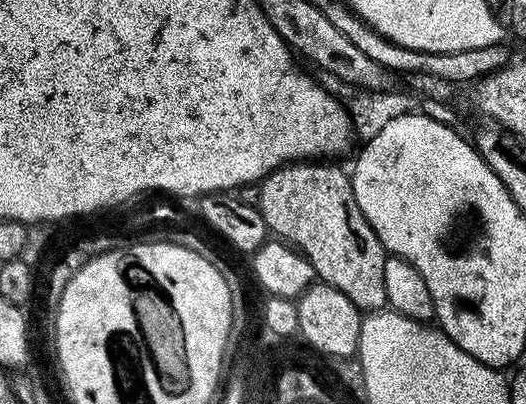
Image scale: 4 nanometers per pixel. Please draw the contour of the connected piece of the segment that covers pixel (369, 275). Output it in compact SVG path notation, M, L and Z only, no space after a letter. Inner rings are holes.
M295 162L284 164L271 172L260 184L260 202L256 205L261 212L267 229L274 232L279 241L293 246L306 257L314 268L315 277L321 283L340 290L363 313L369 314L387 307L384 294L384 262L388 255L380 238L364 218L354 197L351 177L334 162Z

